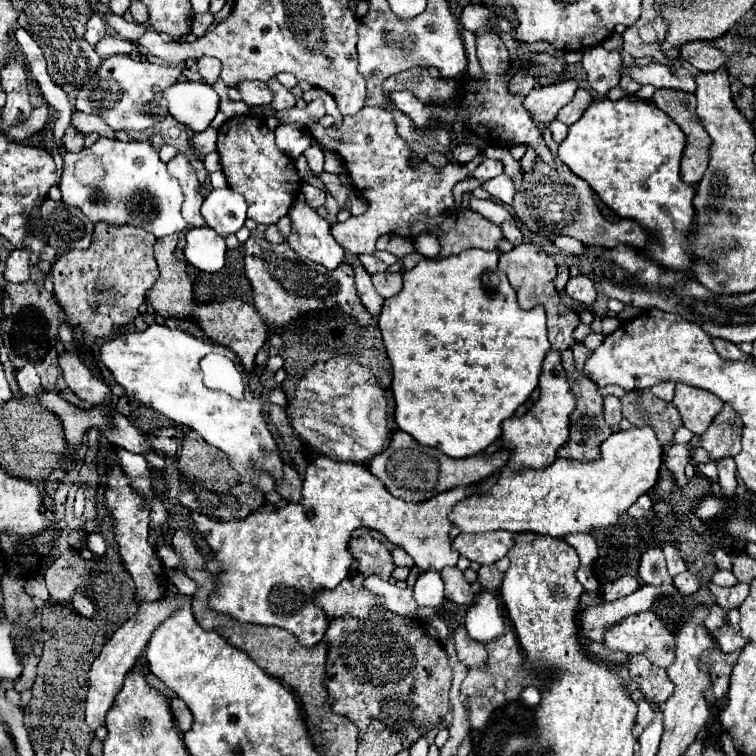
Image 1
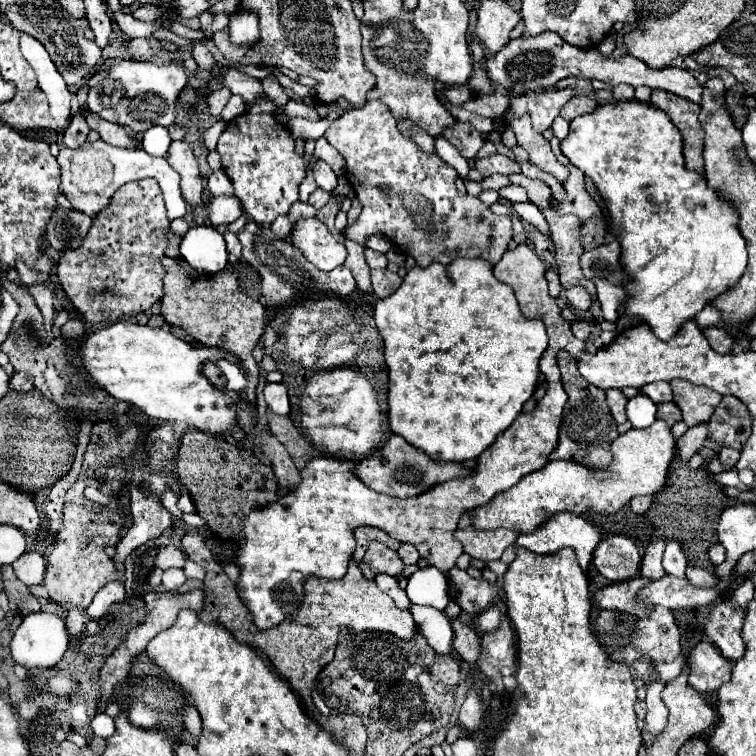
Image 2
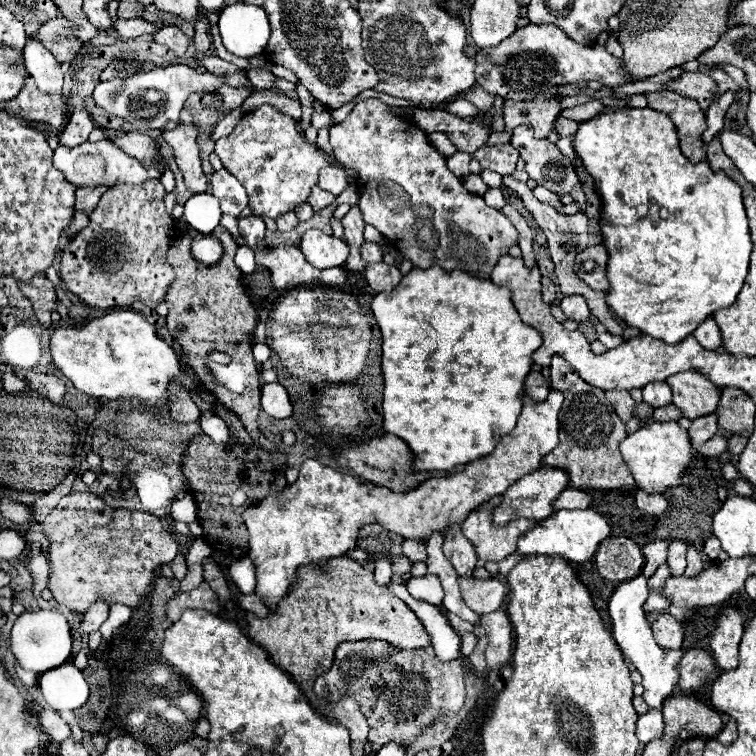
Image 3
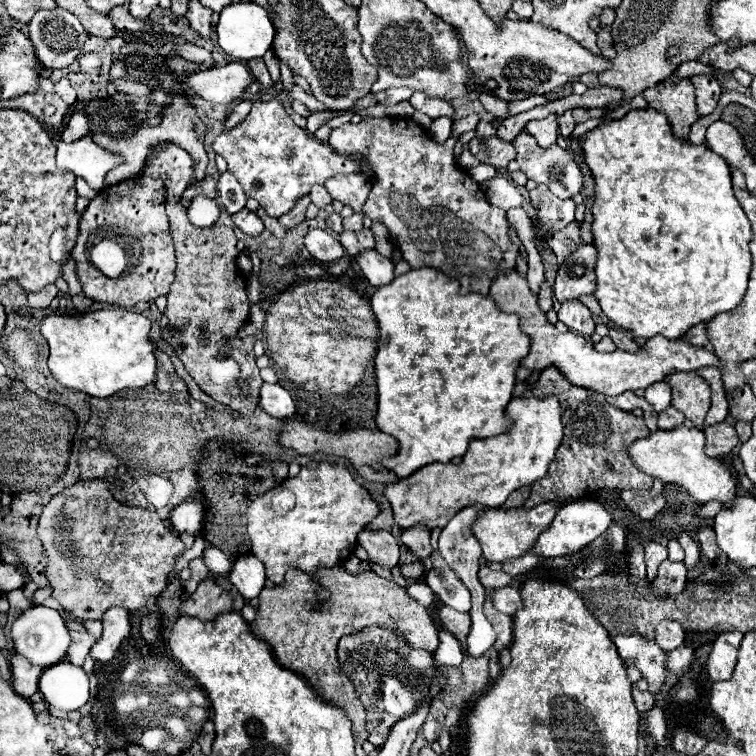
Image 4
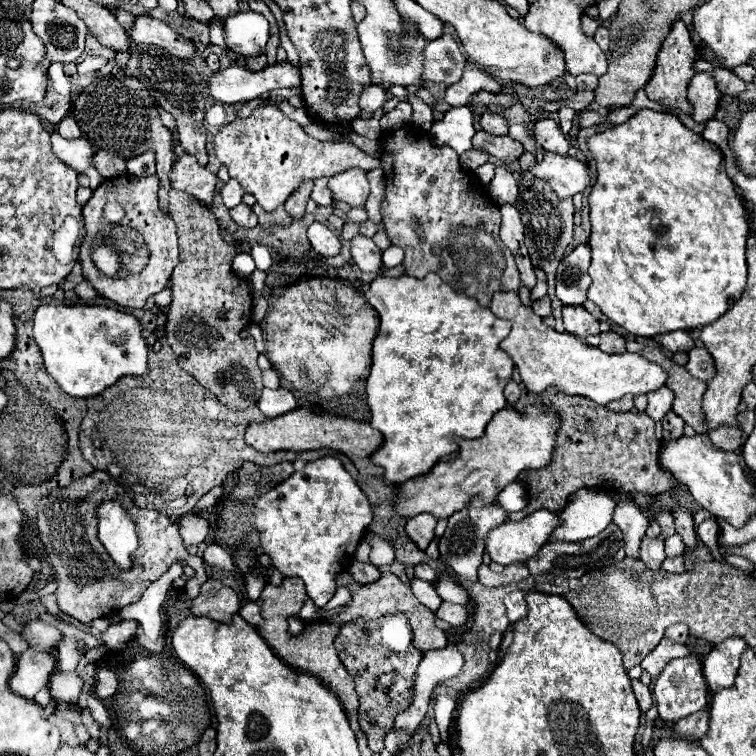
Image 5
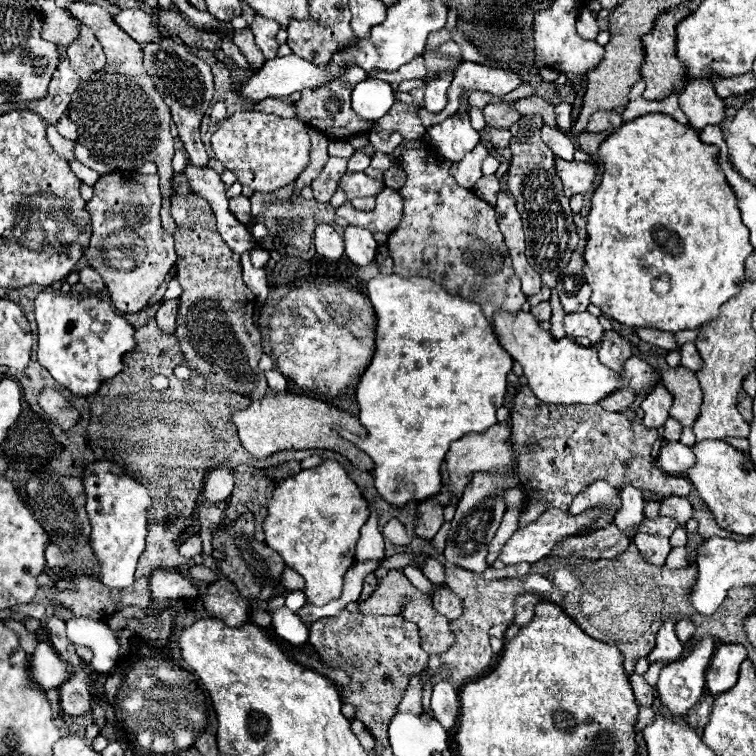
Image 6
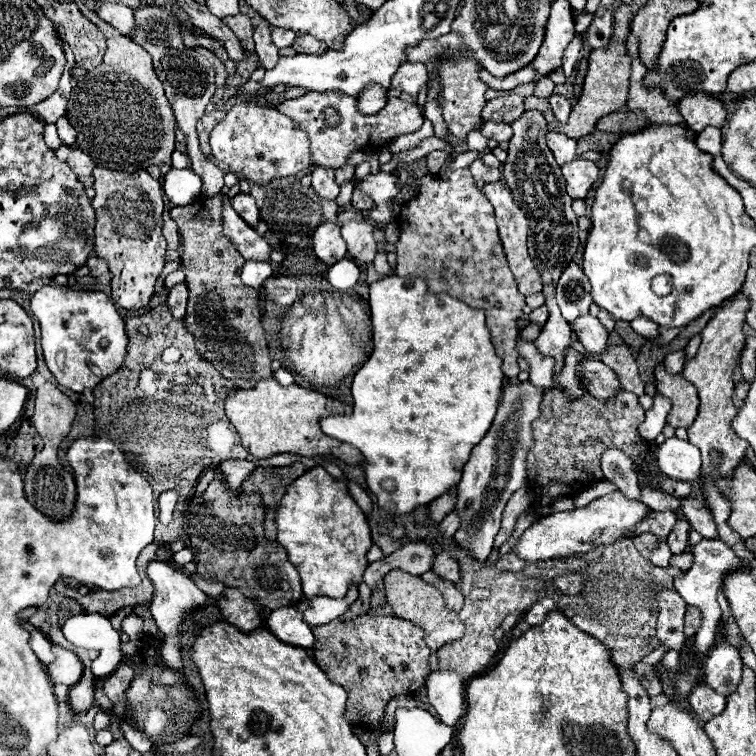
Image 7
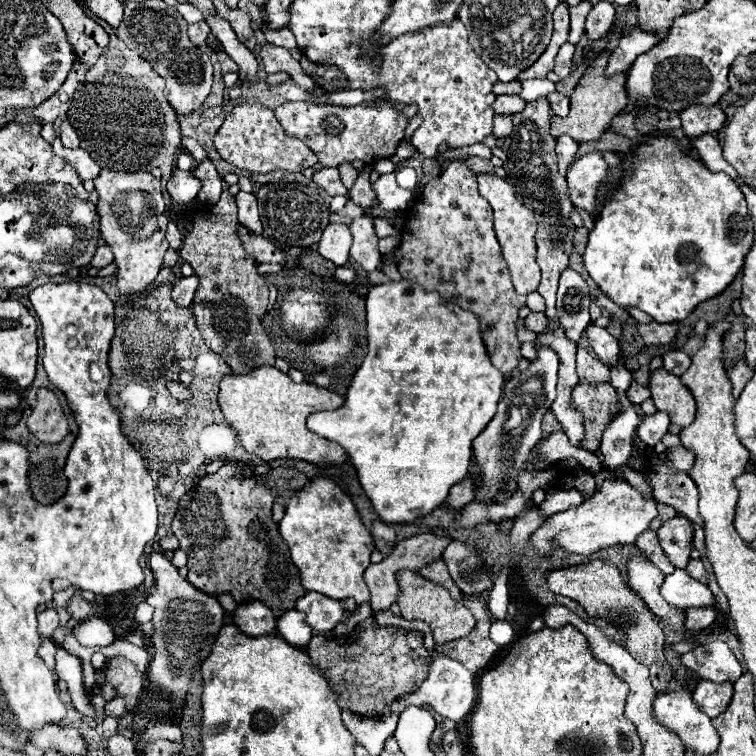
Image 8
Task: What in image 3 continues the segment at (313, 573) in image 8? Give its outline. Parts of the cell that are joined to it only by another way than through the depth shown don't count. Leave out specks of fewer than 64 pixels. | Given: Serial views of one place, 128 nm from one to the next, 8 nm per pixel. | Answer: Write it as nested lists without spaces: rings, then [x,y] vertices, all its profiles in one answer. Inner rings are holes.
[[[550,392],[544,402],[532,402],[524,396],[524,408],[516,428],[496,444],[492,454],[468,462],[464,472],[430,478],[416,490],[404,494],[374,484],[362,484],[354,476],[332,470],[316,460],[306,460],[292,486],[246,510],[246,528],[250,534],[248,558],[256,568],[254,594],[274,612],[278,600],[282,600],[295,584],[296,570],[300,566],[326,564],[336,556],[344,556],[356,546],[358,530],[366,524],[382,524],[388,532],[402,538],[428,542],[432,532],[446,532],[448,526],[464,522],[470,510],[504,494],[508,486],[542,466],[542,458],[558,444],[558,412],[562,402],[562,392]]]

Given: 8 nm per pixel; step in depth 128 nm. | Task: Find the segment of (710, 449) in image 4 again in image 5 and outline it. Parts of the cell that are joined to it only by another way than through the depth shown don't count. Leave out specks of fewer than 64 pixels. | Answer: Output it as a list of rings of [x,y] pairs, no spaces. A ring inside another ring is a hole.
[[[664,358],[658,362],[666,372],[668,380],[666,386],[674,392],[676,400],[672,404],[672,410],[684,418],[688,426],[692,426],[698,434],[706,434],[706,420],[702,412],[702,396],[706,392],[706,382],[700,382],[698,378],[690,376],[686,368],[674,364],[672,360]],[[716,428],[708,432],[708,436],[720,450],[737,451],[743,446],[742,430],[738,428]]]

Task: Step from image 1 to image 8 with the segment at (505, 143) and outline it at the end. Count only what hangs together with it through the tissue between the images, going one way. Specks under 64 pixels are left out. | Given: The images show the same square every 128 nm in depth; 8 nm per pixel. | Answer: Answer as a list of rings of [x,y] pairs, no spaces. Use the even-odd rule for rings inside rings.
[[[590,152],[570,164],[566,180],[568,180],[568,196],[574,202],[574,206],[594,214],[598,188],[602,182],[610,182],[608,164],[604,162],[600,152]]]

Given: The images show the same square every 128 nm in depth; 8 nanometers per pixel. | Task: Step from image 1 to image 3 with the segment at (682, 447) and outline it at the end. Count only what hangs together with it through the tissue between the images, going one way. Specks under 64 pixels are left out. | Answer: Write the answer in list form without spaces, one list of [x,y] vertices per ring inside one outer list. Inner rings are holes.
[[[702,416],[692,420],[692,426],[688,428],[688,438],[692,448],[700,448],[704,442],[708,442],[714,434],[718,432],[718,424],[716,424],[716,416]]]

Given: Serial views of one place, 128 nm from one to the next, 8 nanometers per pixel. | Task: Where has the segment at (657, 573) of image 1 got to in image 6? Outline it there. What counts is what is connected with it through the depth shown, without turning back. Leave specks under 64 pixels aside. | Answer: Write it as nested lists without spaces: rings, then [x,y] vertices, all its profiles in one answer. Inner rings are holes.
[[[644,533],[636,534],[632,542],[636,545],[640,554],[644,556],[644,560],[648,560],[650,564],[656,564],[656,566],[664,566],[666,556],[672,549],[669,538]]]

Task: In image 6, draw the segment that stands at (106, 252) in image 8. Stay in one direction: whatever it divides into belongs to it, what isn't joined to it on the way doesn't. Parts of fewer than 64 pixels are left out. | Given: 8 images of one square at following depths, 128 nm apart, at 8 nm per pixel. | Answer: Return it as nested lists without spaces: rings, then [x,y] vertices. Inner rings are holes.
[[[86,266],[86,268],[80,272],[80,282],[82,282],[88,290],[92,290],[92,292],[98,292],[98,290],[104,288],[104,282],[102,282],[100,274],[98,274],[96,270],[92,270],[90,266]]]

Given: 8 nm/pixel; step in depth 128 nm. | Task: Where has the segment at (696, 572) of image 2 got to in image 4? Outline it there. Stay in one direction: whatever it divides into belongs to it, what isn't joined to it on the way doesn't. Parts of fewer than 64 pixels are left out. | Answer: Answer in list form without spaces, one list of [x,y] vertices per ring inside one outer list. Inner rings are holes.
[[[686,532],[680,534],[678,542],[680,542],[682,548],[686,550],[684,566],[686,566],[686,570],[692,570],[692,568],[698,564],[698,560],[700,560],[700,544],[694,540],[694,536],[690,536],[690,534],[686,534]]]

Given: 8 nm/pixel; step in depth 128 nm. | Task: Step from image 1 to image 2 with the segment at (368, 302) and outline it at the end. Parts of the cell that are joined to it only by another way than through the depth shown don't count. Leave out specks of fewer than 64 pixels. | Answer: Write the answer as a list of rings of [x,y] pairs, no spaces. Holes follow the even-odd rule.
[[[346,240],[346,248],[348,248],[348,258],[346,258],[344,266],[352,270],[356,282],[358,282],[358,288],[362,292],[374,296],[374,292],[370,288],[370,284],[372,284],[370,282],[370,268],[368,268],[368,264],[364,260],[364,250],[366,248],[360,246],[360,244],[356,244],[356,242],[352,242],[352,240]]]

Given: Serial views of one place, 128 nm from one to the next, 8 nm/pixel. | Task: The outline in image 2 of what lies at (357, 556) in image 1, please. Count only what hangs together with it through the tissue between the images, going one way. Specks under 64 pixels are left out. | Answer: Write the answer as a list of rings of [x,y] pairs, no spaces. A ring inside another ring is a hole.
[[[370,542],[368,544],[362,562],[366,562],[370,566],[370,570],[374,570],[374,574],[398,576],[404,568],[404,564],[396,556],[396,552],[386,548],[386,544],[380,544],[380,542]]]

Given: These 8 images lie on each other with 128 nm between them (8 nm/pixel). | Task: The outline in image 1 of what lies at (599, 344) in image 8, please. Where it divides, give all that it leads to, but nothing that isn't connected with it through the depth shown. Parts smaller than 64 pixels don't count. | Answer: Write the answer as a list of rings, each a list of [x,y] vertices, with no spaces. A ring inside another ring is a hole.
[[[580,274],[580,276],[572,276],[566,284],[566,292],[582,302],[582,304],[592,304],[596,298],[598,298],[598,290],[596,290],[596,282],[586,276],[586,274]]]

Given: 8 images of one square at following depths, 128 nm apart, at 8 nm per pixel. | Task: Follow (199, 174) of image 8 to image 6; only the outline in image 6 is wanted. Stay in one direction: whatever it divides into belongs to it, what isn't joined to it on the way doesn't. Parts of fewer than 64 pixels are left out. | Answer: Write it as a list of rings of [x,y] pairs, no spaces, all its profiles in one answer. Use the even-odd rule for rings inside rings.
[[[166,36],[160,42],[146,44],[142,50],[144,50],[144,68],[146,68],[148,76],[152,76],[156,92],[170,106],[172,118],[178,126],[178,134],[180,134],[180,140],[184,142],[190,164],[206,166],[208,154],[200,140],[200,120],[206,114],[210,100],[212,100],[212,92],[214,92],[214,80],[212,80],[210,66],[204,60],[190,54],[190,50],[186,46],[176,44],[170,36]]]

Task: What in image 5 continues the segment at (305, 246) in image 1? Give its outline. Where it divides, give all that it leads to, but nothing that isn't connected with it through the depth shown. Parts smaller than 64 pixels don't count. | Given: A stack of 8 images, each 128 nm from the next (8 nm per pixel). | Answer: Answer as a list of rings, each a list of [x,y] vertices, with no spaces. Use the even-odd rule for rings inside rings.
[[[314,222],[310,228],[308,228],[308,240],[310,240],[310,246],[314,252],[330,258],[330,256],[336,256],[340,252],[340,240],[338,236],[324,224],[320,222]]]

